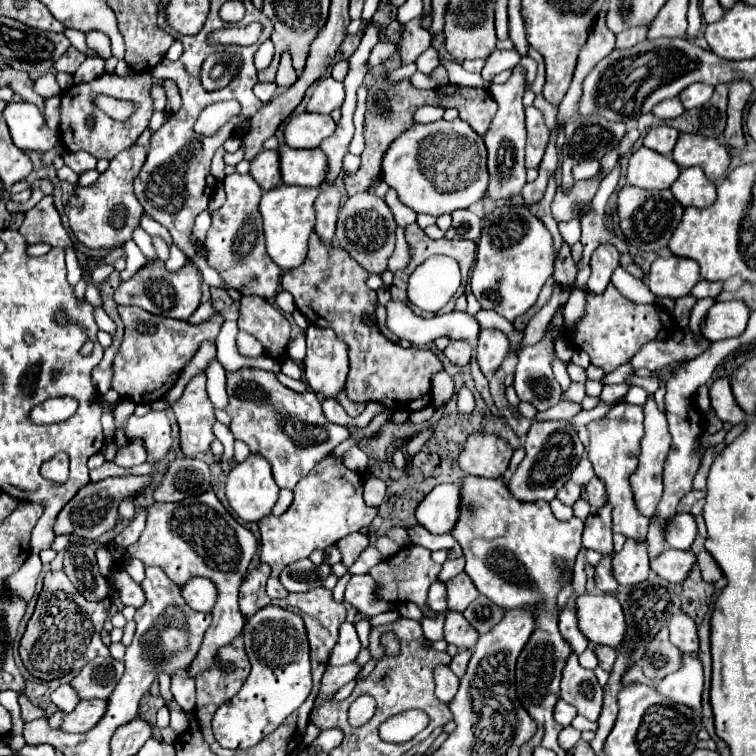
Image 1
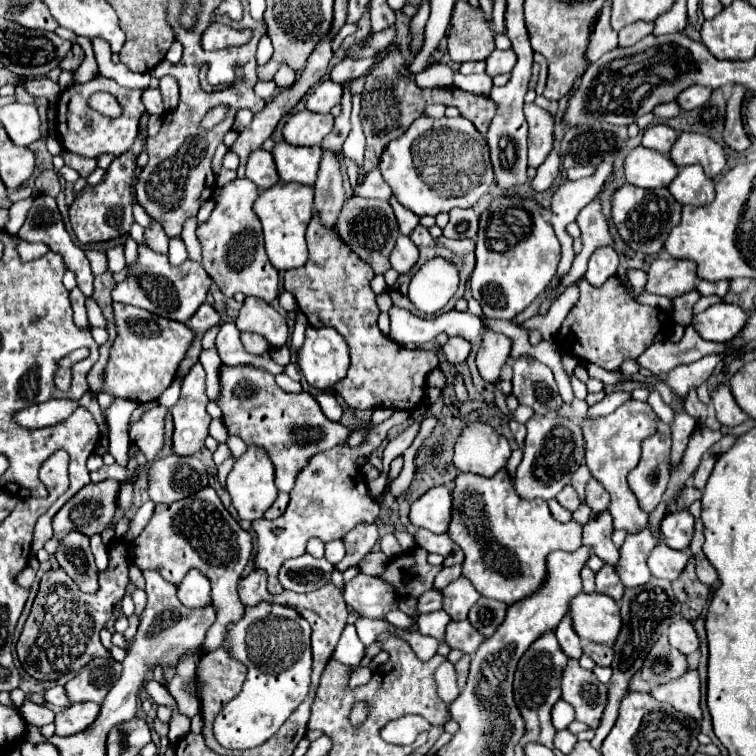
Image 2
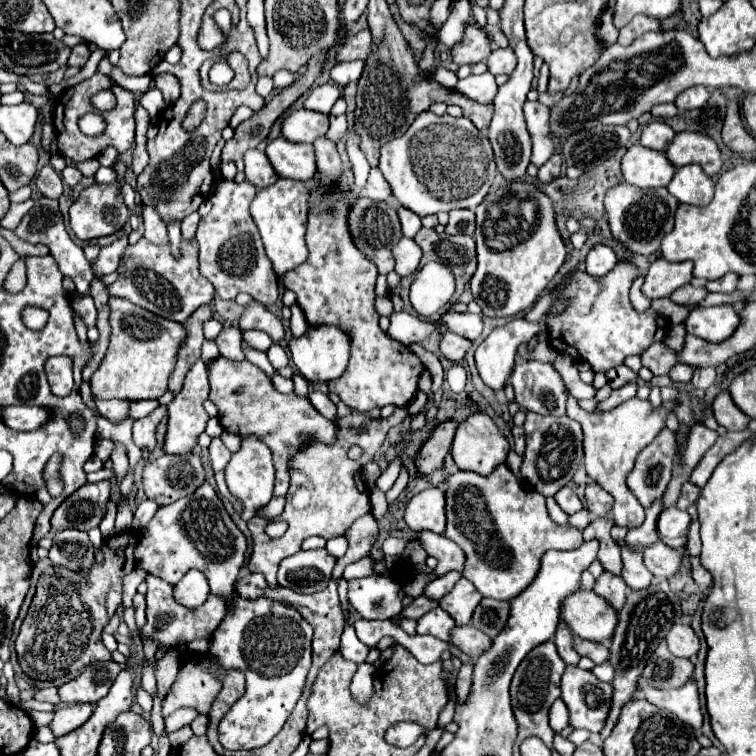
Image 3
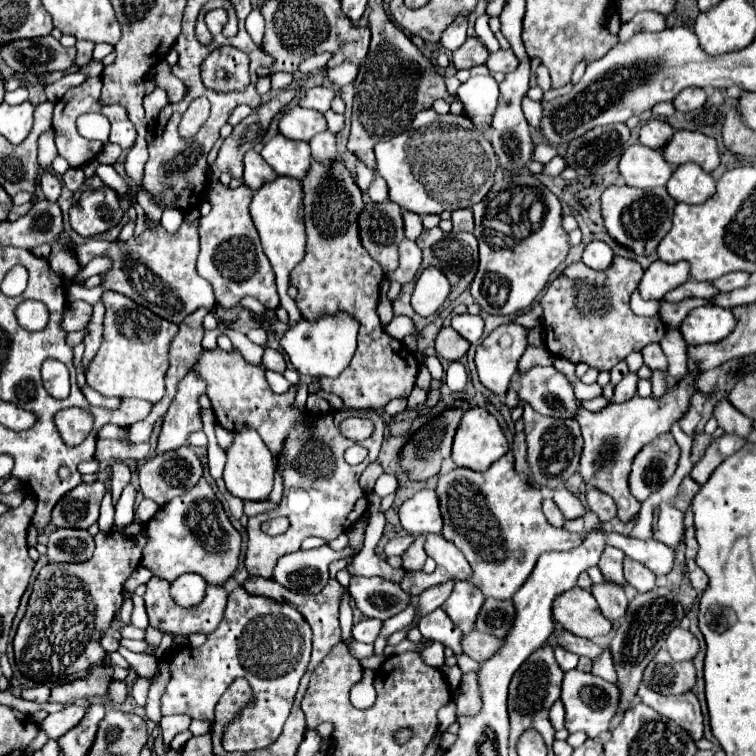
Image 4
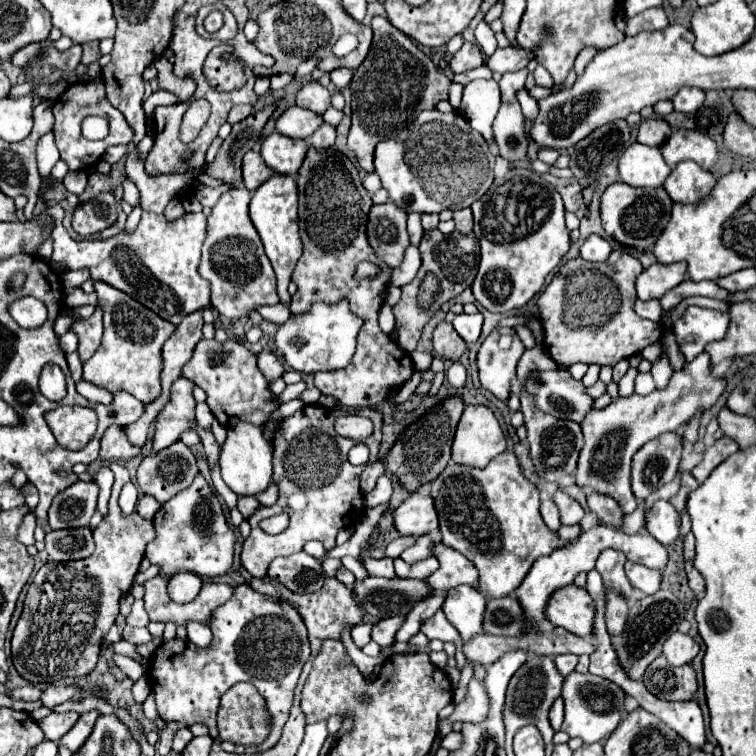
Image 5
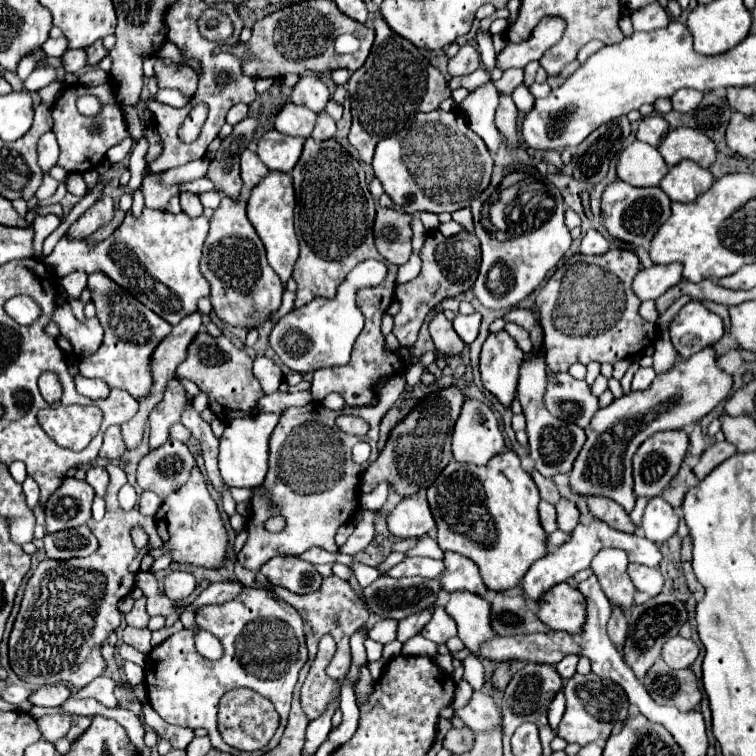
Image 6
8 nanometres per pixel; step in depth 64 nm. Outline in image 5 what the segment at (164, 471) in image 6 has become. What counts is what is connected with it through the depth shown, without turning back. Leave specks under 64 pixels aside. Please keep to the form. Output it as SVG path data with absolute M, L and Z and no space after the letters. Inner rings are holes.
M176 442L156 454L144 456L138 466L138 484L144 494L154 496L160 504L180 490L188 488L198 472L196 458L190 448Z

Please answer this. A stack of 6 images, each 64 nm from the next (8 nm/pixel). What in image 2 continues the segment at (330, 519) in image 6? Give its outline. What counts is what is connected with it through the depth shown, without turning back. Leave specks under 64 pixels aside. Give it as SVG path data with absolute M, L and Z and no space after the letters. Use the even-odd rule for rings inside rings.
M396 410L386 422L374 428L368 428L364 442L358 448L350 448L348 442L344 442L328 452L320 452L320 456L312 456L312 460L308 462L308 468L302 468L300 476L296 476L296 484L290 492L290 504L286 512L276 520L260 518L252 522L252 530L256 532L256 544L258 544L254 566L258 570L268 572L268 592L278 594L284 590L280 588L280 582L278 582L280 564L288 558L296 558L304 554L306 542L312 536L318 536L322 542L330 542L330 540L342 538L348 530L352 530L360 522L376 520L380 506L370 498L368 488L364 490L366 482L364 482L362 470L356 468L356 456L368 458L382 444L388 430L408 420L408 416L410 412ZM272 528L284 528L284 532L280 536L274 536Z

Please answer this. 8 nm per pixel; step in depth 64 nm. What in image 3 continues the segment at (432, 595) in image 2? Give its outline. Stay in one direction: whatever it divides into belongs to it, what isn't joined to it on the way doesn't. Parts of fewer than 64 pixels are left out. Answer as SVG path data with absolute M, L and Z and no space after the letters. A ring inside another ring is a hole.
M420 596L416 598L412 604L408 604L402 612L400 612L400 618L410 618L410 620L418 620L422 614L426 614L428 610L436 608L436 604L432 604L426 596Z

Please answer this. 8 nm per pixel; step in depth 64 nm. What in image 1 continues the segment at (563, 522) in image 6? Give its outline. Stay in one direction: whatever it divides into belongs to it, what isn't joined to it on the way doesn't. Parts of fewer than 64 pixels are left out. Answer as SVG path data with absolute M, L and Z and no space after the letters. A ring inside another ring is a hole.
M572 480L566 482L564 488L558 492L558 500L566 506L574 506L578 502L578 498L580 498L580 486L574 484Z

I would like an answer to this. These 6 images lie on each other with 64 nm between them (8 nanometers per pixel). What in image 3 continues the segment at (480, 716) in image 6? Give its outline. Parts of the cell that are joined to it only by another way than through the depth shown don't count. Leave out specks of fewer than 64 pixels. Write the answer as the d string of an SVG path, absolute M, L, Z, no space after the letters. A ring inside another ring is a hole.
M464 664L456 680L456 702L464 704L464 700L468 700L470 690L472 690L472 666Z

